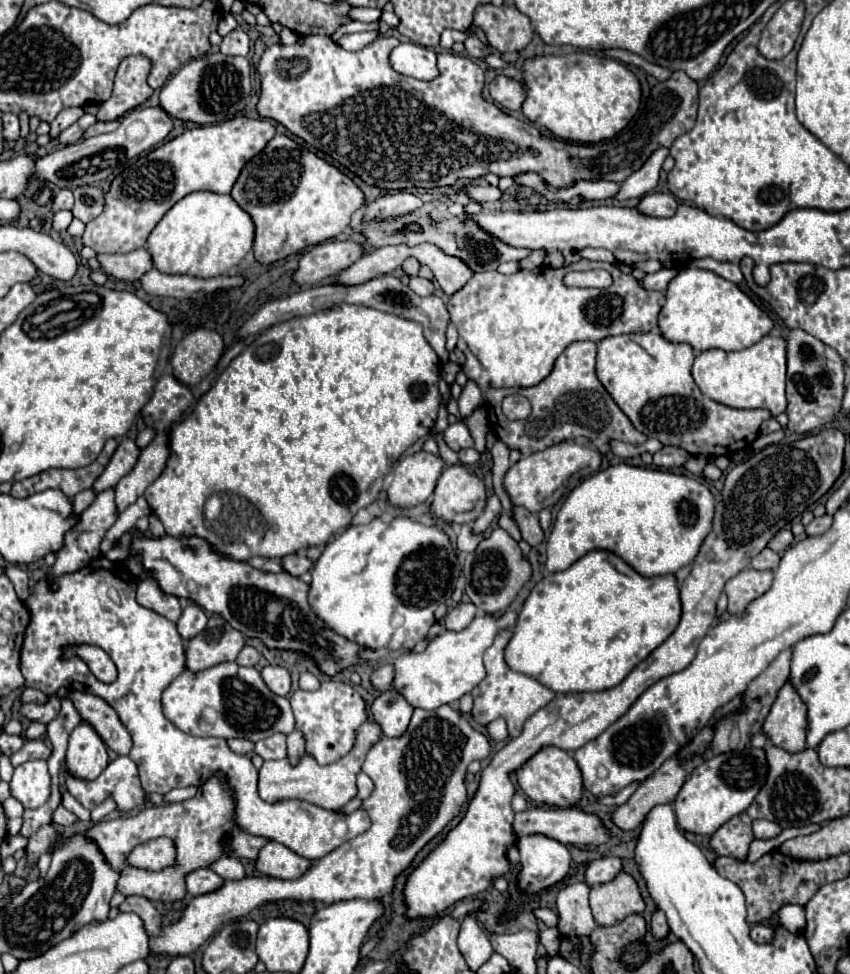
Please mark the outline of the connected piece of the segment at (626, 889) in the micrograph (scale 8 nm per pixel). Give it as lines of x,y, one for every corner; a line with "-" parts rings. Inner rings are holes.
620,872
618,878
606,884
598,884
590,892
590,908
596,924
614,926
630,914
642,914
646,904
640,896
636,880

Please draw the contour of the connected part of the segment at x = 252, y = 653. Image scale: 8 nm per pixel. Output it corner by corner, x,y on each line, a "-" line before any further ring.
244,646
242,652
236,658
236,664
240,664
240,666
256,666
258,660
260,660
260,654
252,646

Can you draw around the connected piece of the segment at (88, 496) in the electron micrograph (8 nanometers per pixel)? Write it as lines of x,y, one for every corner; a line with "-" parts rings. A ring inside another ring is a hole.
82,490
82,492
78,492
74,496
74,512
76,514
82,514
94,502
94,498
96,498
96,492
94,490

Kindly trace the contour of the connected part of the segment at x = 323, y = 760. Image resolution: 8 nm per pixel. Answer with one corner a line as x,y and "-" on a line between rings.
328,680
316,692
296,690
290,696
296,718
296,730
306,738
306,752
320,764
332,764
346,756
356,740
356,730
368,720
368,710
362,696
346,682

